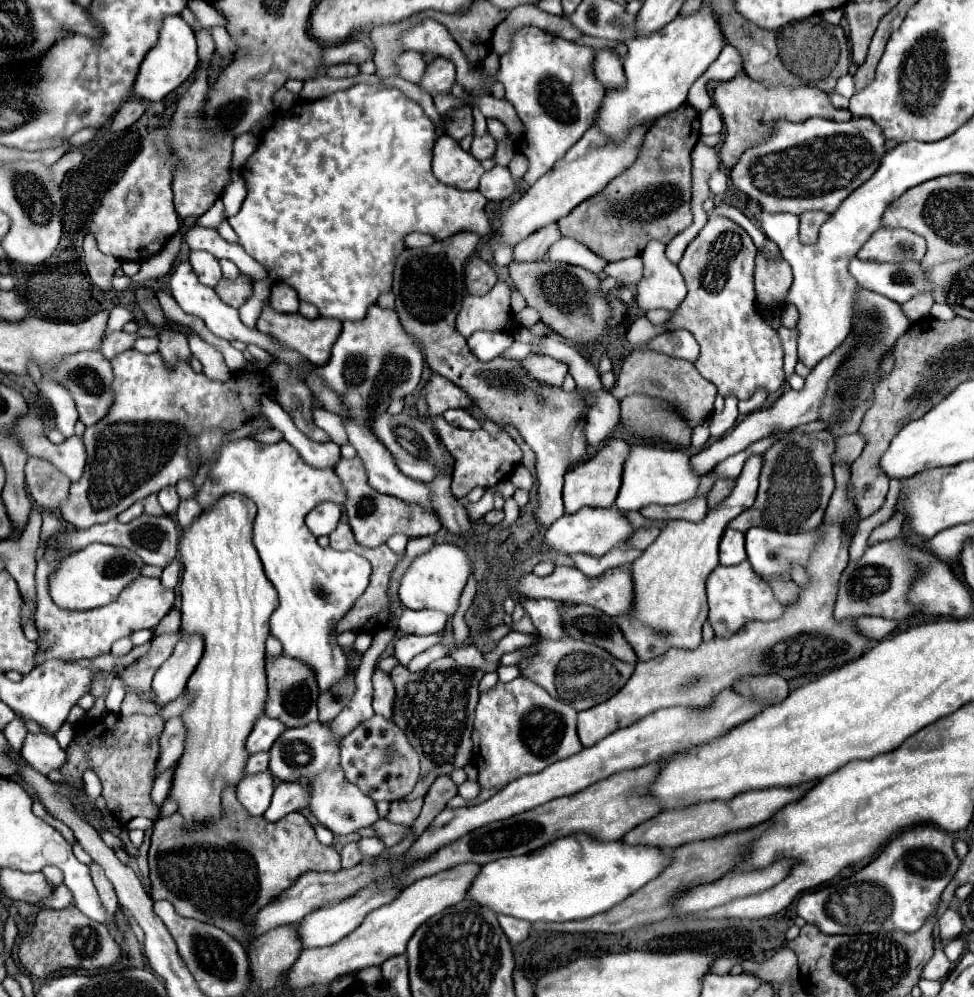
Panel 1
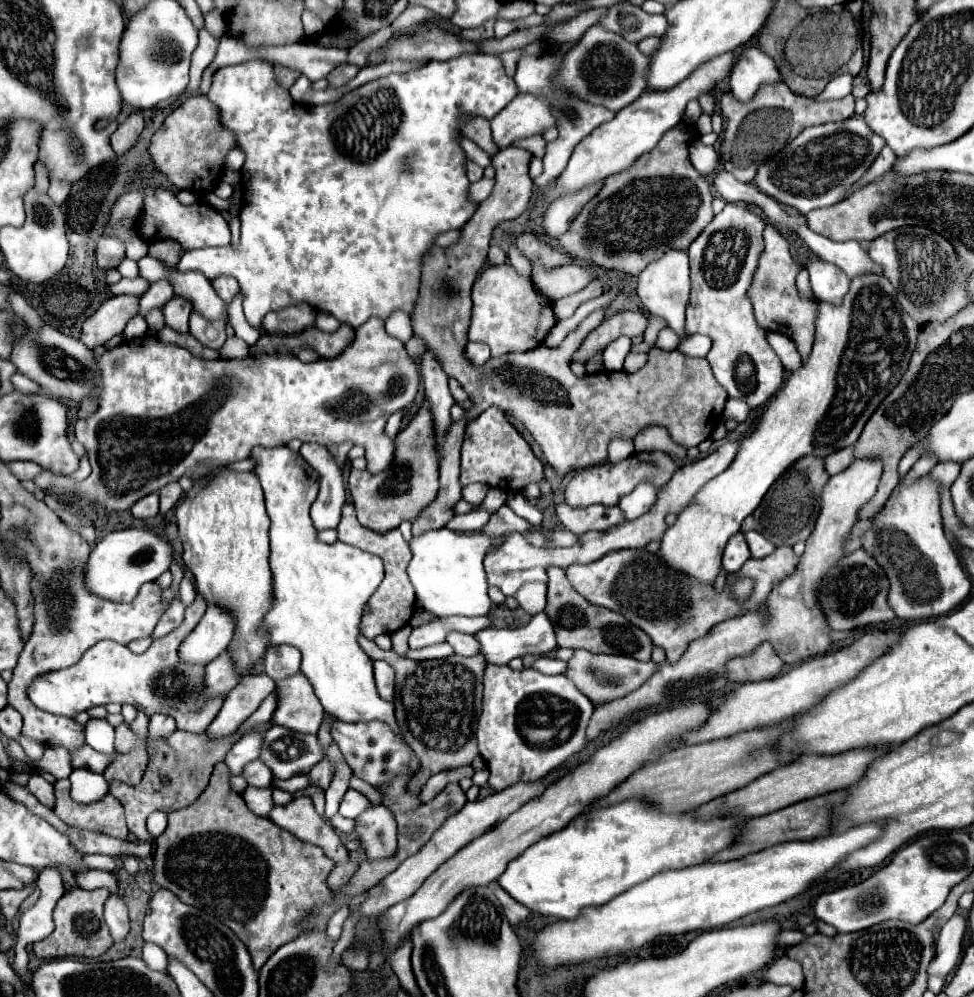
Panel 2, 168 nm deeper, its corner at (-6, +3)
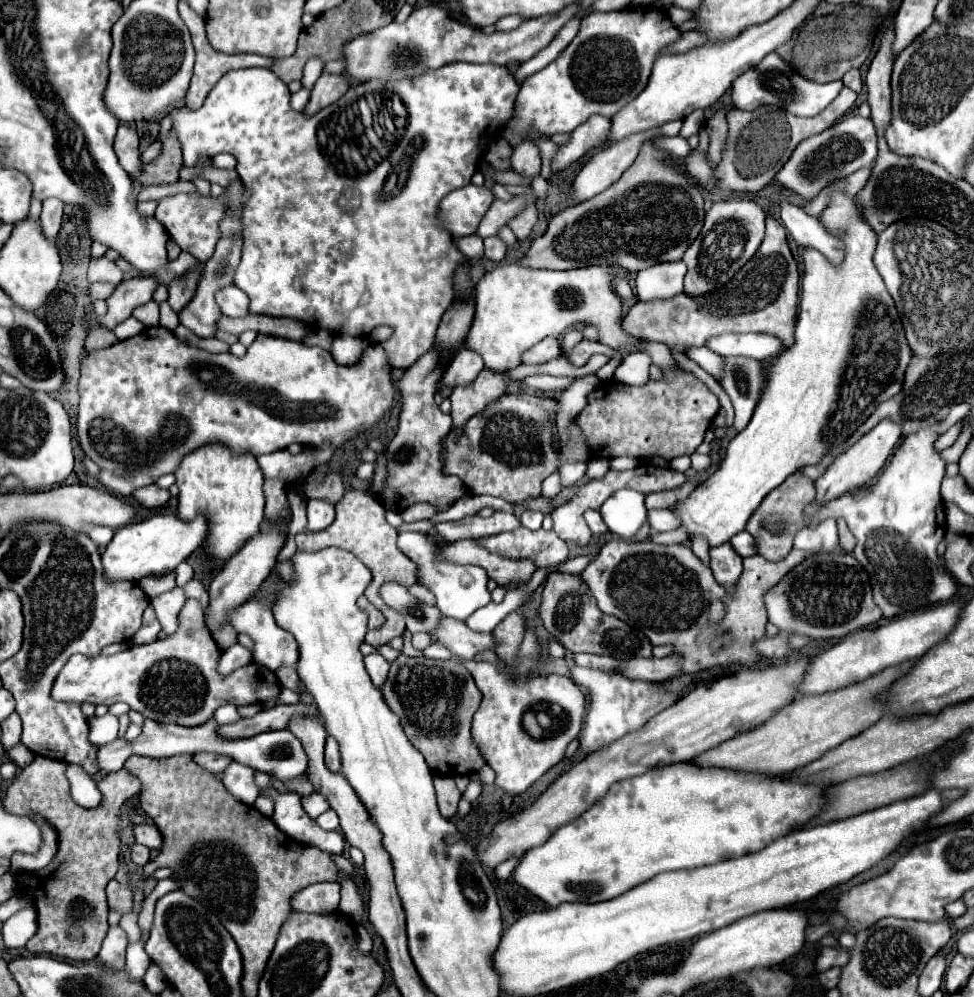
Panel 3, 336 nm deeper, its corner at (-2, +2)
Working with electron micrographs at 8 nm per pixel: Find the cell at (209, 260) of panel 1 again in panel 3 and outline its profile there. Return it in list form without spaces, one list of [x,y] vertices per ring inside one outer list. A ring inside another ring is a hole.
[[[230,285],[230,287],[224,287],[216,293],[216,301],[222,309],[224,315],[228,317],[246,317],[250,311],[248,311],[248,295],[238,289],[236,285]]]

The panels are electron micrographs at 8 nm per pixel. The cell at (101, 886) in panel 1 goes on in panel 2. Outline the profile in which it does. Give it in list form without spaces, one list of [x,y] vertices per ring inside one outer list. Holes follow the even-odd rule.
[[[110,894],[104,904],[104,920],[110,928],[110,934],[114,942],[120,942],[126,938],[130,922],[128,922],[128,908],[120,894]]]

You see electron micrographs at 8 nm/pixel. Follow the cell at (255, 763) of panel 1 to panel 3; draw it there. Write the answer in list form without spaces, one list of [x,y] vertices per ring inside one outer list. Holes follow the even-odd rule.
[[[232,761],[224,771],[222,771],[222,783],[224,787],[242,803],[252,805],[256,797],[260,795],[260,789],[254,783],[254,769],[240,765]]]

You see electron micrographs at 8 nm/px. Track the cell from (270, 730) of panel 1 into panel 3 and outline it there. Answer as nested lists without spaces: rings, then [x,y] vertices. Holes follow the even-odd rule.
[[[196,753],[194,761],[210,773],[222,773],[232,759],[224,755],[214,755],[214,753]]]

